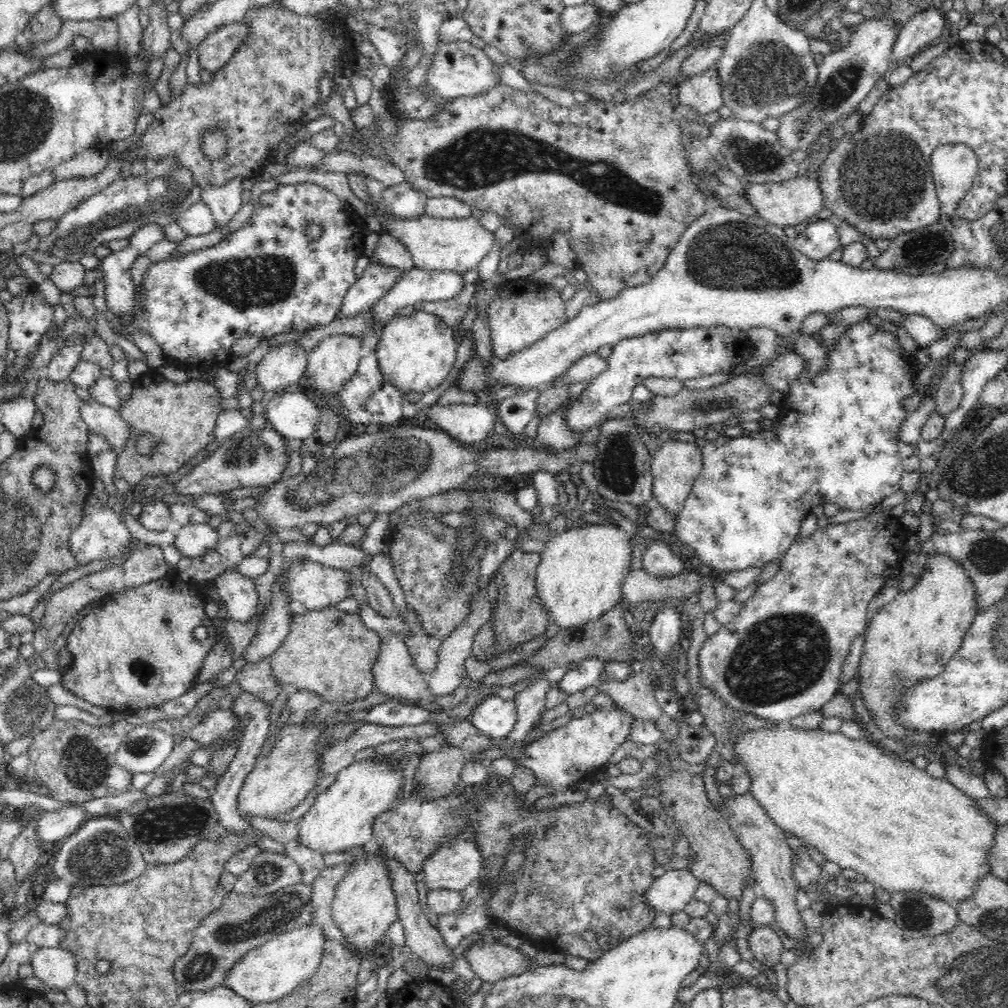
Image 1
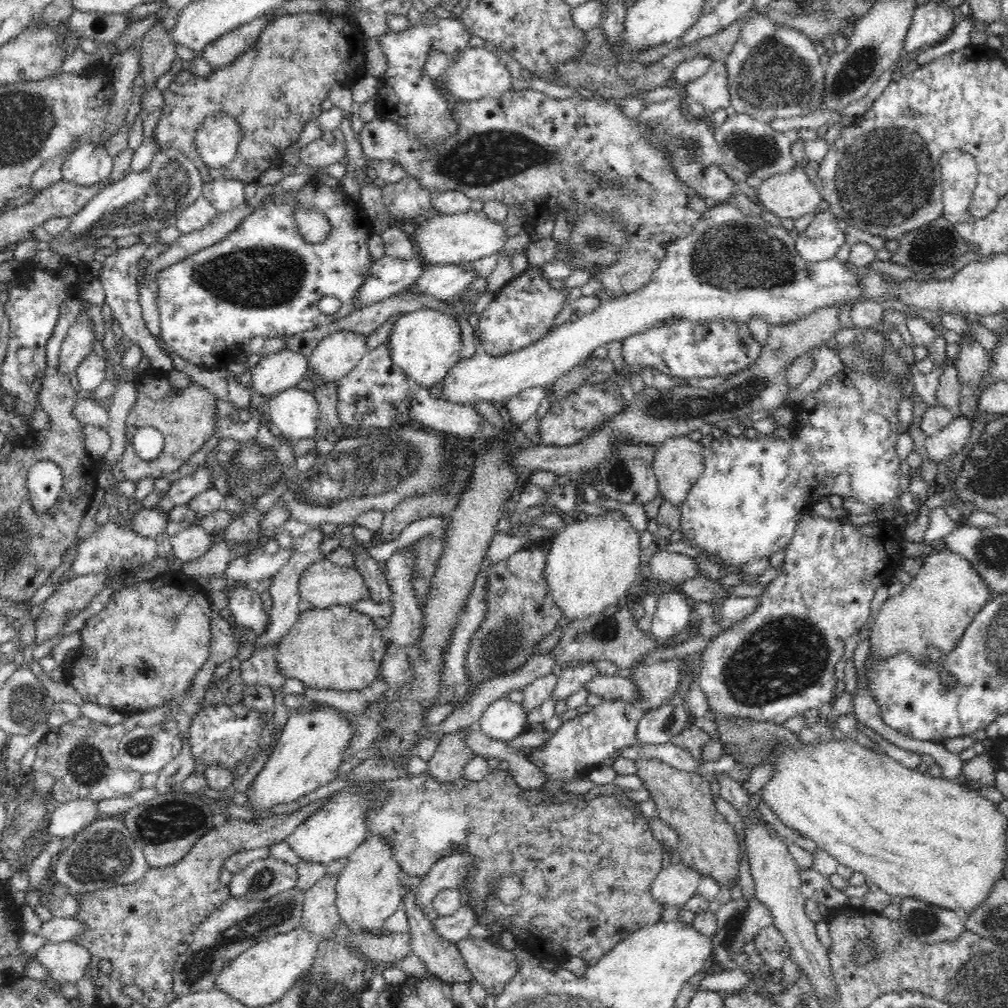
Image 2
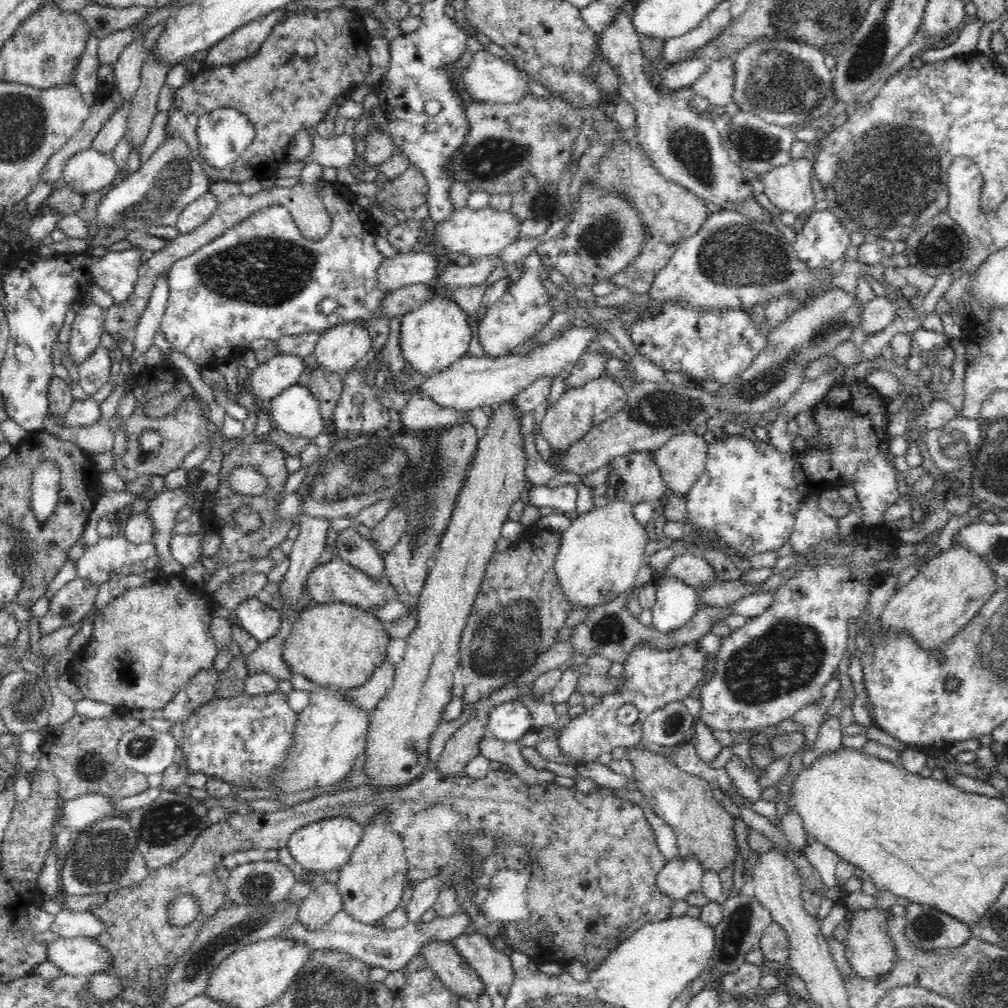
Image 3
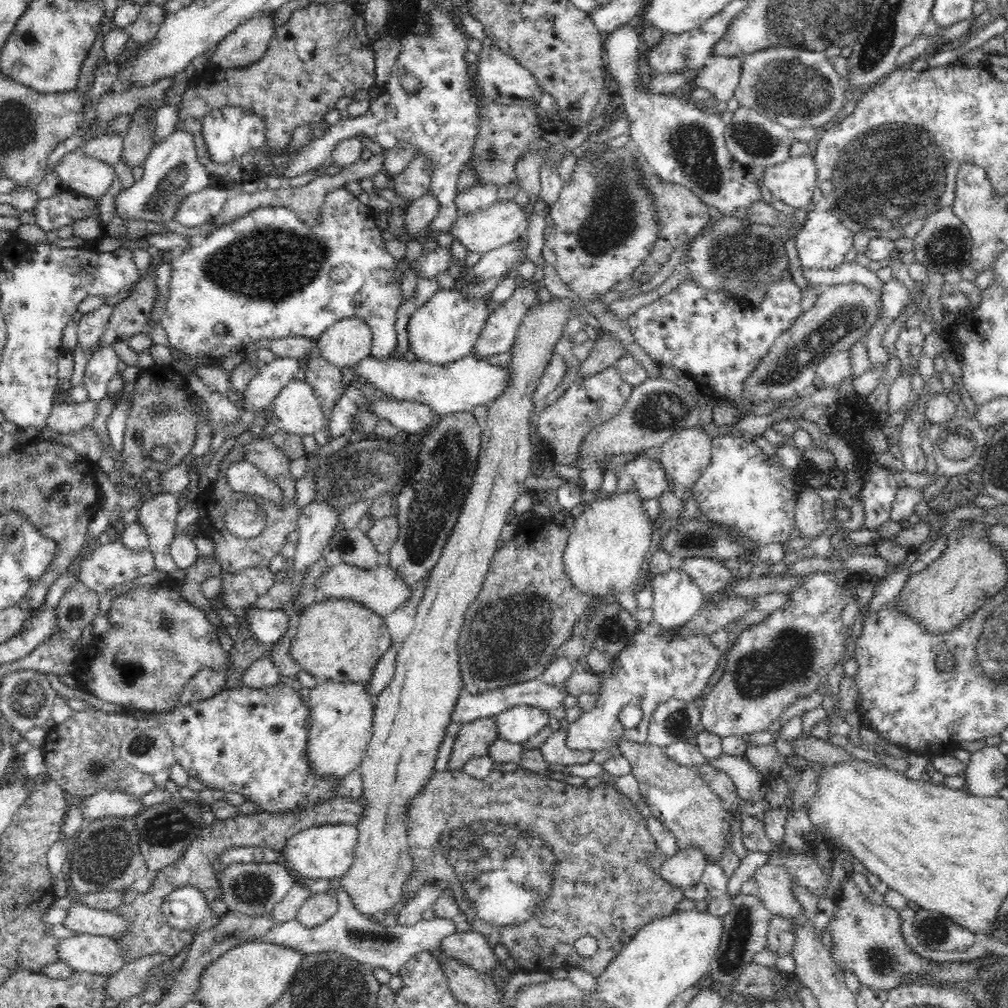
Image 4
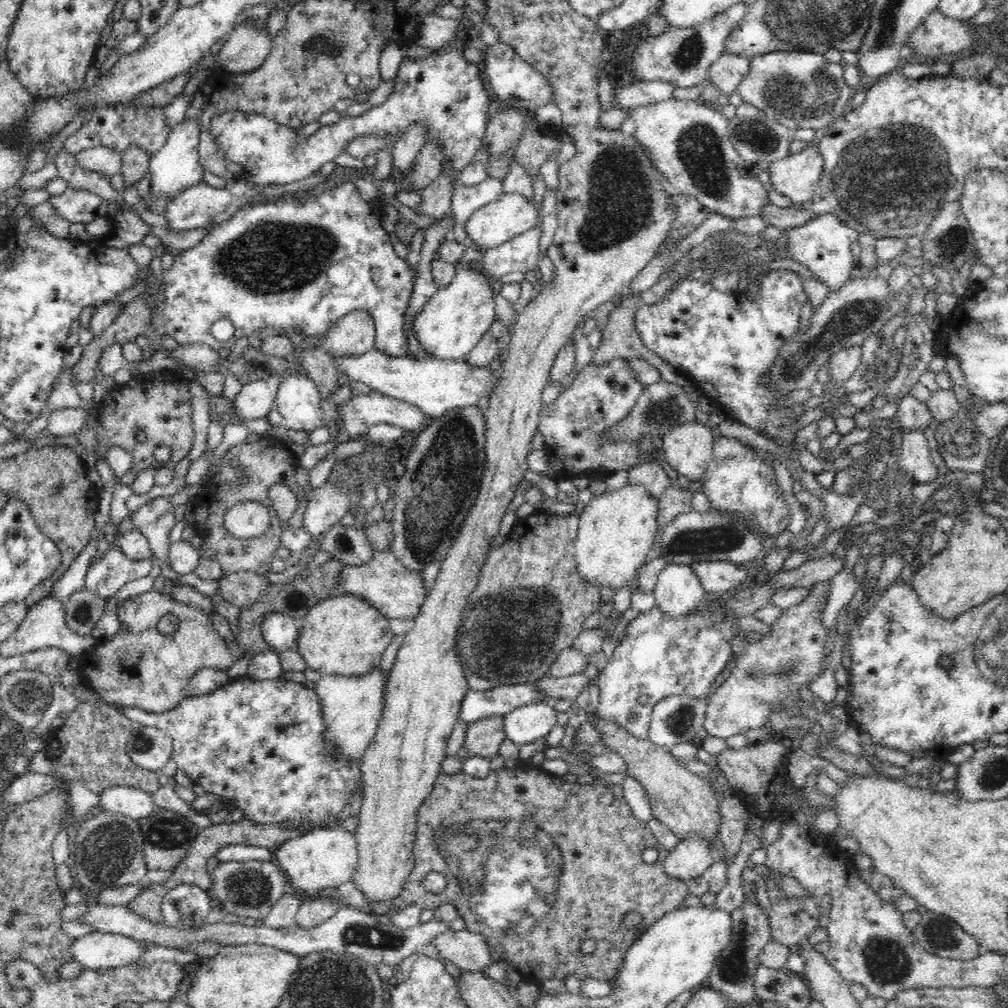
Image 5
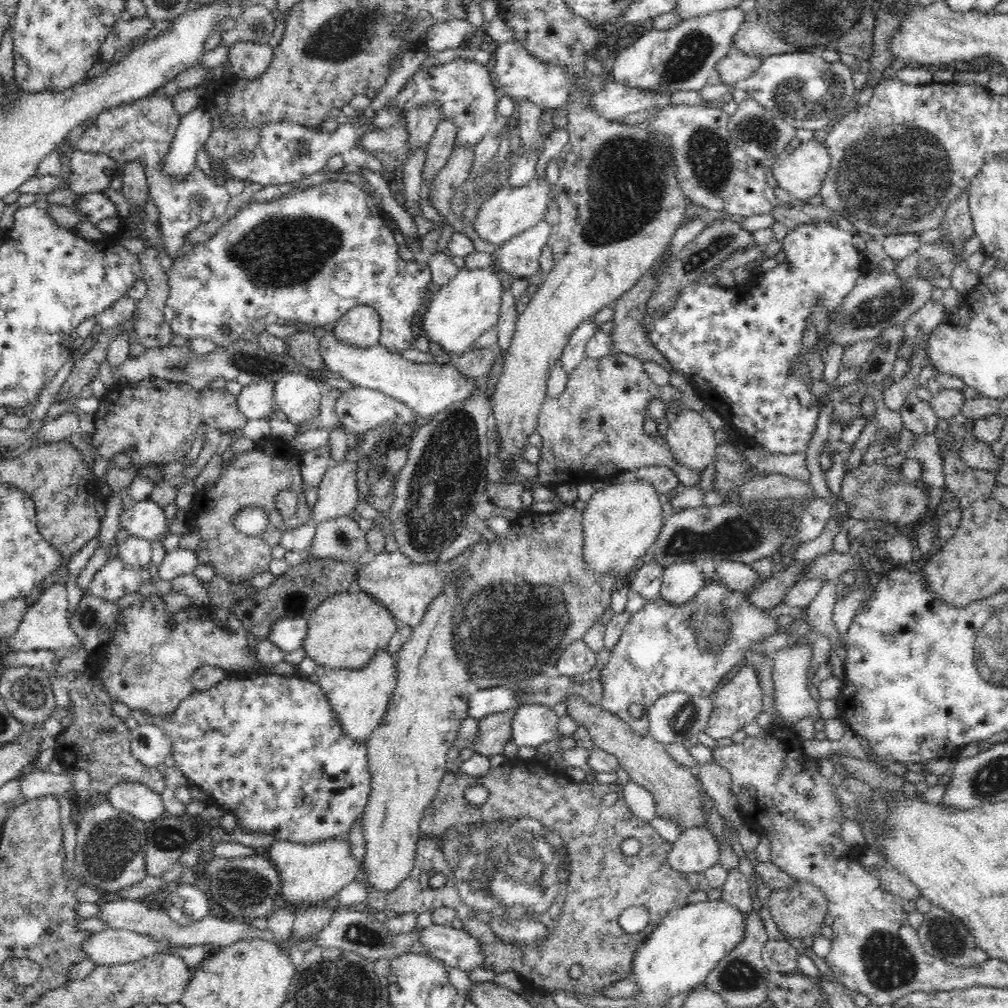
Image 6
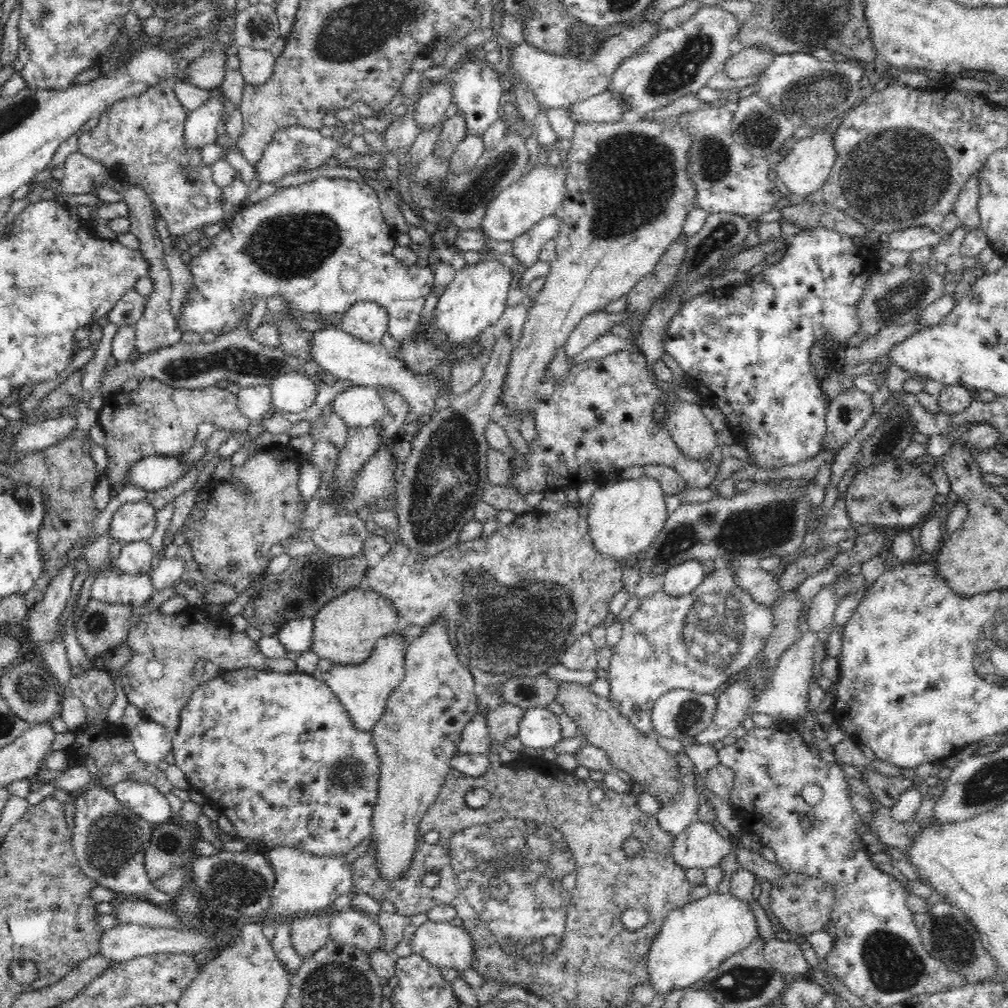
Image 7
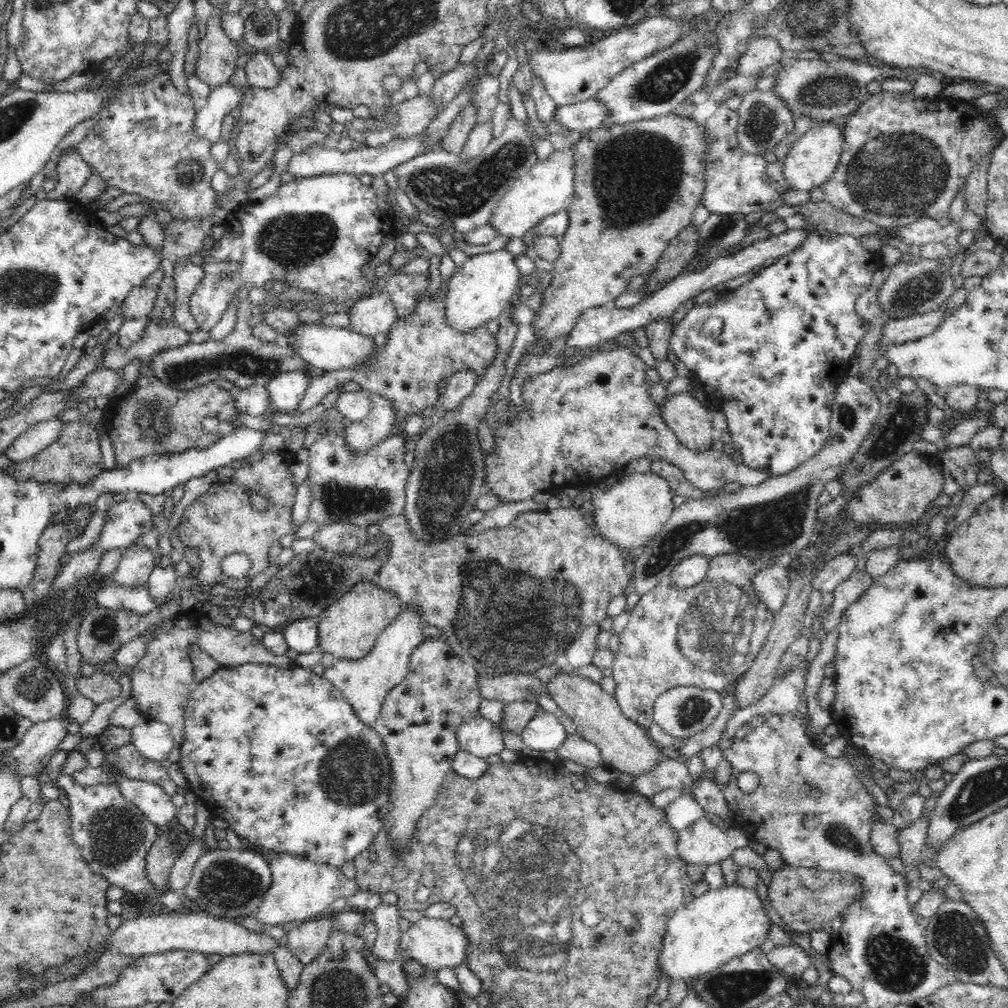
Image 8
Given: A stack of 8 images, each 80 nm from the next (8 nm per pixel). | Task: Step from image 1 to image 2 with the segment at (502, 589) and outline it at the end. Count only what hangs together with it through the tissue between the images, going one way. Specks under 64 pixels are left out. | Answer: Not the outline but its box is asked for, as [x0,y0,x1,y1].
[465,539,563,685]

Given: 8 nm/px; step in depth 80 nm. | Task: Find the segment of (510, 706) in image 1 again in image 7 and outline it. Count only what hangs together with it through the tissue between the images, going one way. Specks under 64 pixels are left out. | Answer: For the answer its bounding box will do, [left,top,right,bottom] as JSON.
[517,707,564,752]

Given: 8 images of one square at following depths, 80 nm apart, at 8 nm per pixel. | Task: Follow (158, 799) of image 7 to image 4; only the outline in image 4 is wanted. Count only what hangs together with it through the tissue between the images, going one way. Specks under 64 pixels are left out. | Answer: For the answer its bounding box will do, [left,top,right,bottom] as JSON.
[82,791,144,823]

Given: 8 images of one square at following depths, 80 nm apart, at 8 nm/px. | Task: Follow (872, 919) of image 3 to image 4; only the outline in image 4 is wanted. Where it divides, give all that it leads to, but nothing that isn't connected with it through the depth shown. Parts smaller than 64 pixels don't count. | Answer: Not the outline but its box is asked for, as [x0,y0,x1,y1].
[826,873,997,991]

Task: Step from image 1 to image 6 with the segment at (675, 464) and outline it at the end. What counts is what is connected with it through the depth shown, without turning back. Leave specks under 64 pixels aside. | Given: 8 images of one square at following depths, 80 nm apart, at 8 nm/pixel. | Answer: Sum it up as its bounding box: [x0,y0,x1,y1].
[665,407,719,472]

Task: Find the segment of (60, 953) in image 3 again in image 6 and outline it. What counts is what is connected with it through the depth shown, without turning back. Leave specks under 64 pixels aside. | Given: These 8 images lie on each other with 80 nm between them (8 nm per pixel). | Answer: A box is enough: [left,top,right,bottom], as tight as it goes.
[81,928,174,966]

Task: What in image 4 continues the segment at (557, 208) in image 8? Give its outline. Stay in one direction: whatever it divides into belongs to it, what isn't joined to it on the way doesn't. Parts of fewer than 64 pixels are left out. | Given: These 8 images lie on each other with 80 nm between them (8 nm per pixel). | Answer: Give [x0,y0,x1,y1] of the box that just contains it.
[449,200,531,255]

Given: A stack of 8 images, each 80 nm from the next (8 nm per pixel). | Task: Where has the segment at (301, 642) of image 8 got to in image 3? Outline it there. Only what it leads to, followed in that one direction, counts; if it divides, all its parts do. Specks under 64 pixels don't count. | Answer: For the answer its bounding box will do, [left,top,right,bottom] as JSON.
[234,597,282,643]

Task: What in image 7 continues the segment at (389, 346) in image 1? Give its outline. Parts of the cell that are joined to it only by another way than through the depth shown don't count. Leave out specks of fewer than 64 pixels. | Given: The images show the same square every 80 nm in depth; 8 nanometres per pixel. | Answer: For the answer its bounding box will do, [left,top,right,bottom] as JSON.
[434,261,512,344]

